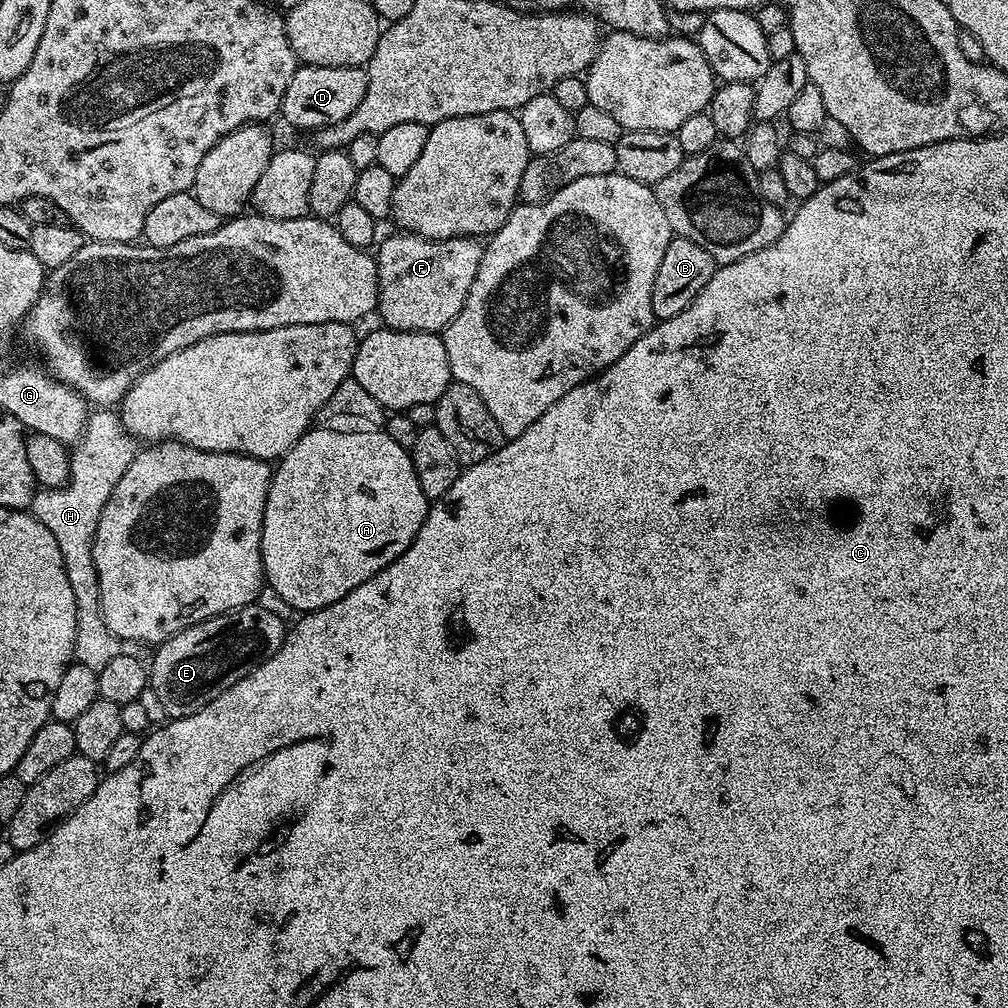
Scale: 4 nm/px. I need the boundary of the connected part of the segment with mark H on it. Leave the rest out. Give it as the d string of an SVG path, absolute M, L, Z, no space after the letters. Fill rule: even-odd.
M106 408L93 411L80 439L75 441L71 449L72 465L68 484L61 488L37 491L30 509L32 516L38 518L38 522L42 522L42 526L46 526L46 530L50 530L50 534L54 534L58 541L58 550L62 550L62 562L66 566L66 578L70 578L70 587L74 590L75 663L90 666L90 670L96 673L113 658L122 654L140 656L142 652L141 645L118 638L112 633L110 626L106 626L100 605L98 570L94 568L94 534L98 530L98 518L102 518L102 510L106 502L110 502L110 494L114 494L118 478L126 474L137 451L137 441L125 430L119 413Z

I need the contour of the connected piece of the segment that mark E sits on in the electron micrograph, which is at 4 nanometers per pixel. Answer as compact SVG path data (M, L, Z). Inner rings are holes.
M259 603L247 604L245 608L236 608L222 616L211 616L209 620L198 622L178 634L174 634L155 649L150 659L150 692L156 695L158 703L164 707L168 718L195 716L218 694L230 690L234 682L238 682L247 672L260 665L260 661L269 660L280 649L286 635L286 623L276 612L268 608L259 608Z

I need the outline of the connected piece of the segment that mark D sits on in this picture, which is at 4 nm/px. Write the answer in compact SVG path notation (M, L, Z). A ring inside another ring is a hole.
M313 64L297 67L294 78L290 78L290 86L286 86L282 117L284 116L286 123L293 124L296 128L315 130L334 126L350 118L350 114L358 110L358 102L364 100L367 85L368 73L363 67L322 66L319 68Z

